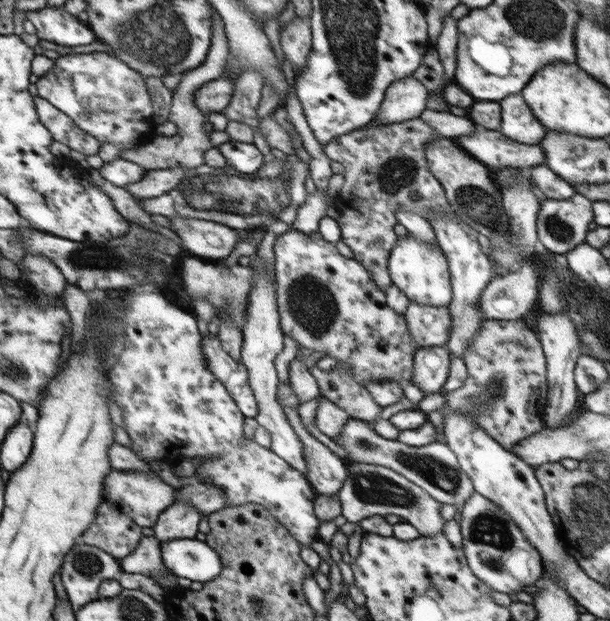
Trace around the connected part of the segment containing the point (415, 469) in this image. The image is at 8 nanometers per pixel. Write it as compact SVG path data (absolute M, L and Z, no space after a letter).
M350 418L335 443L349 453L348 463L376 464L401 474L429 493L442 504L452 504L462 509L462 504L474 493L474 486L459 466L456 454L445 444L433 442L423 447L409 447L399 441L385 440L365 421Z

